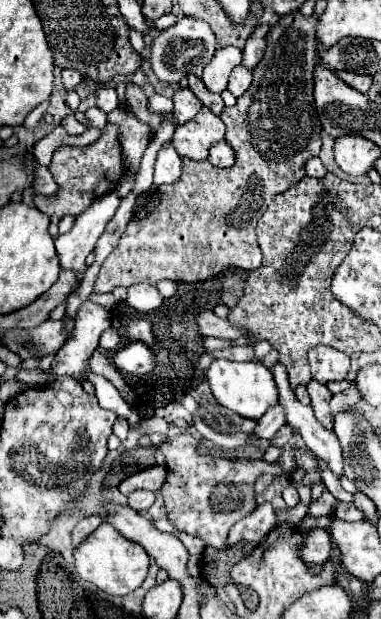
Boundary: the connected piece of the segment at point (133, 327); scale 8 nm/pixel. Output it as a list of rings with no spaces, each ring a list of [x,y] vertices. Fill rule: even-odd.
[[[133,319],[127,323],[127,337],[125,343],[131,341],[143,341],[149,347],[155,347],[155,335],[153,335],[153,325],[147,319]]]

